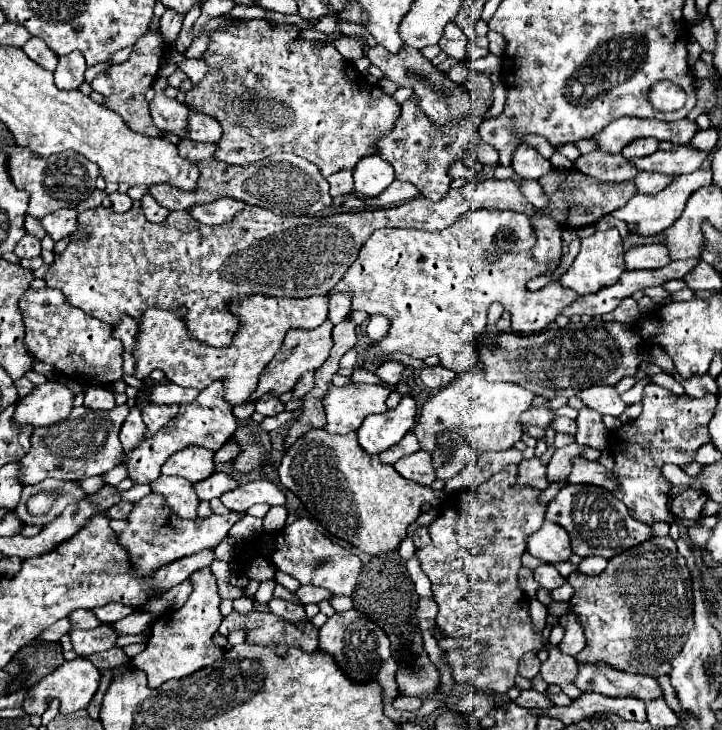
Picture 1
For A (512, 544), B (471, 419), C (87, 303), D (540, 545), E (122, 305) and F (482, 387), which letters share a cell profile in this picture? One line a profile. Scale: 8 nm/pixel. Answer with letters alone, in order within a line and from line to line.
A
B F
C E
D

